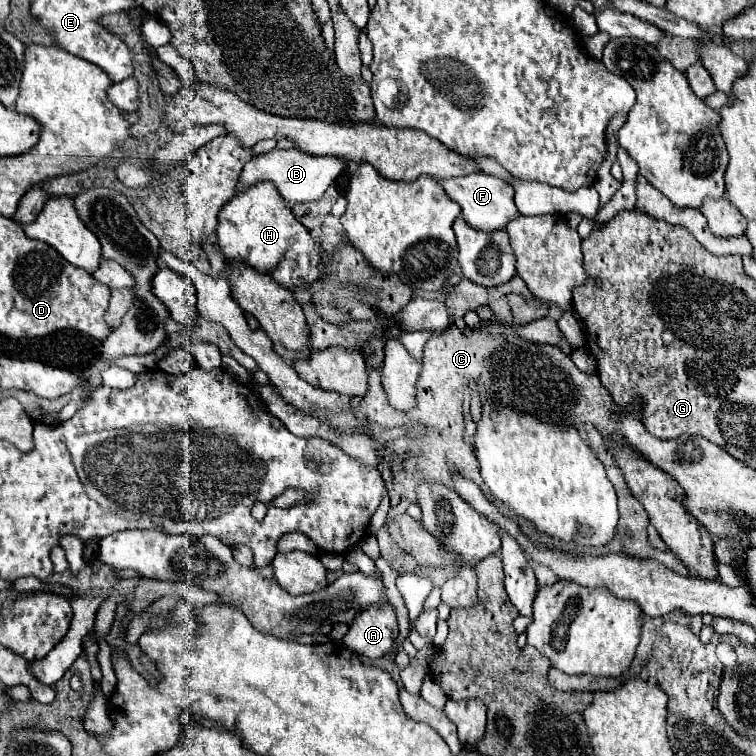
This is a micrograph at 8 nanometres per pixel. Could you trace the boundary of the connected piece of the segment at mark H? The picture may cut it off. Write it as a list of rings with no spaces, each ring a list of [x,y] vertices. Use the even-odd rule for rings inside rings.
[[[260,182],[242,194],[236,194],[230,202],[226,202],[218,218],[218,246],[228,262],[244,262],[264,274],[270,272],[286,290],[310,288],[310,284],[322,280],[324,270],[320,268],[320,244],[312,240],[310,232],[292,216],[284,198],[270,182]],[[280,266],[282,276],[276,274],[280,272]]]

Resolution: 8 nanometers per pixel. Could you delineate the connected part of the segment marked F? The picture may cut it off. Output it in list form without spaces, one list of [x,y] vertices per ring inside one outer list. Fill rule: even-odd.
[[[474,172],[462,178],[448,178],[448,180],[438,180],[438,184],[444,188],[446,196],[450,196],[454,202],[460,204],[462,208],[462,218],[484,232],[492,232],[498,228],[506,228],[510,218],[518,216],[518,210],[514,206],[514,190],[500,180],[498,176],[488,176],[482,172]]]

